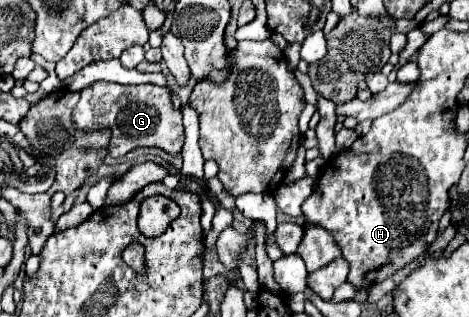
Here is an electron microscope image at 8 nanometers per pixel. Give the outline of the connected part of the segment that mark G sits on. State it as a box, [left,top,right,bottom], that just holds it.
[72,82,184,158]

